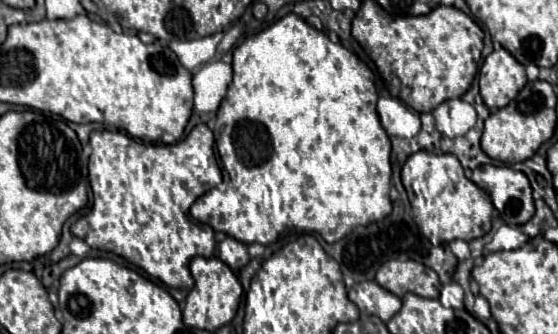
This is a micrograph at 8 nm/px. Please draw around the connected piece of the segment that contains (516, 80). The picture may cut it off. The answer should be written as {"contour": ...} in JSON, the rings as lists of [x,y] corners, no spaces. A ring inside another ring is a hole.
{"contour":[[[496,47],[480,67],[480,95],[490,109],[506,107],[526,81],[524,67],[504,47]]]}

